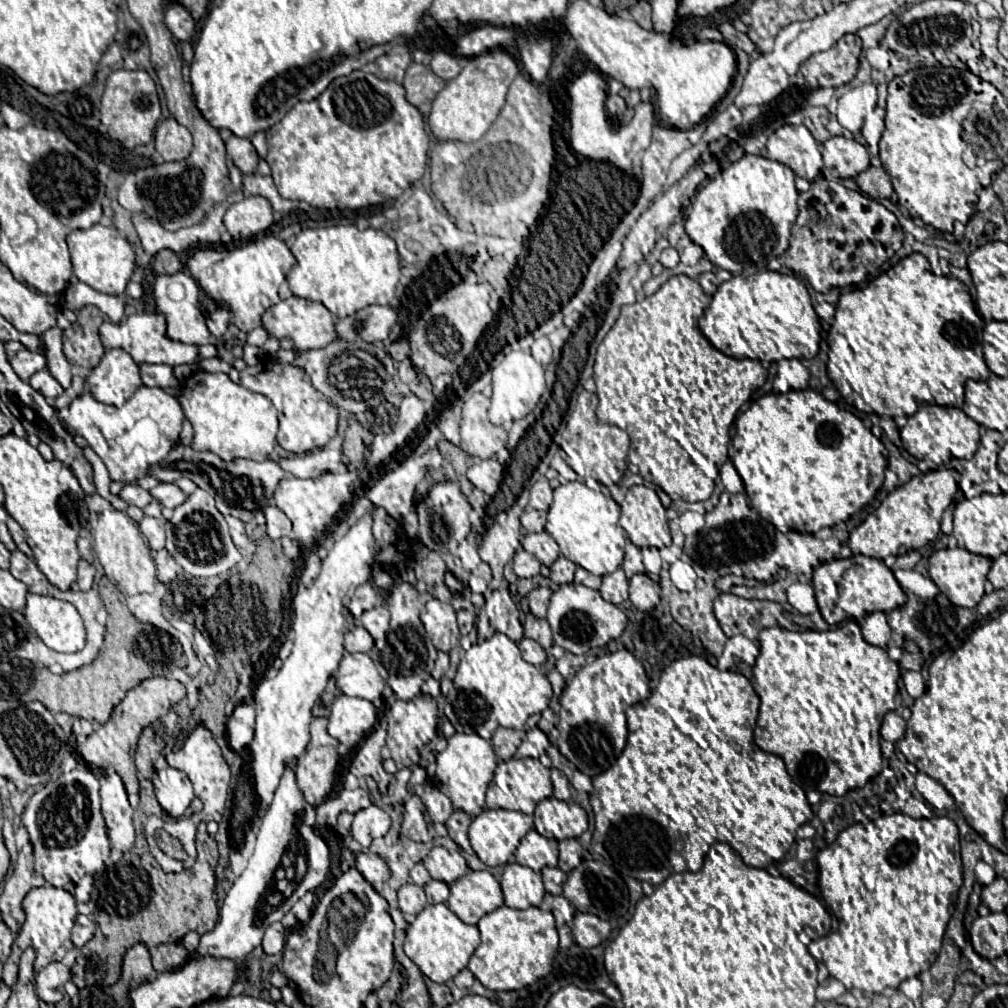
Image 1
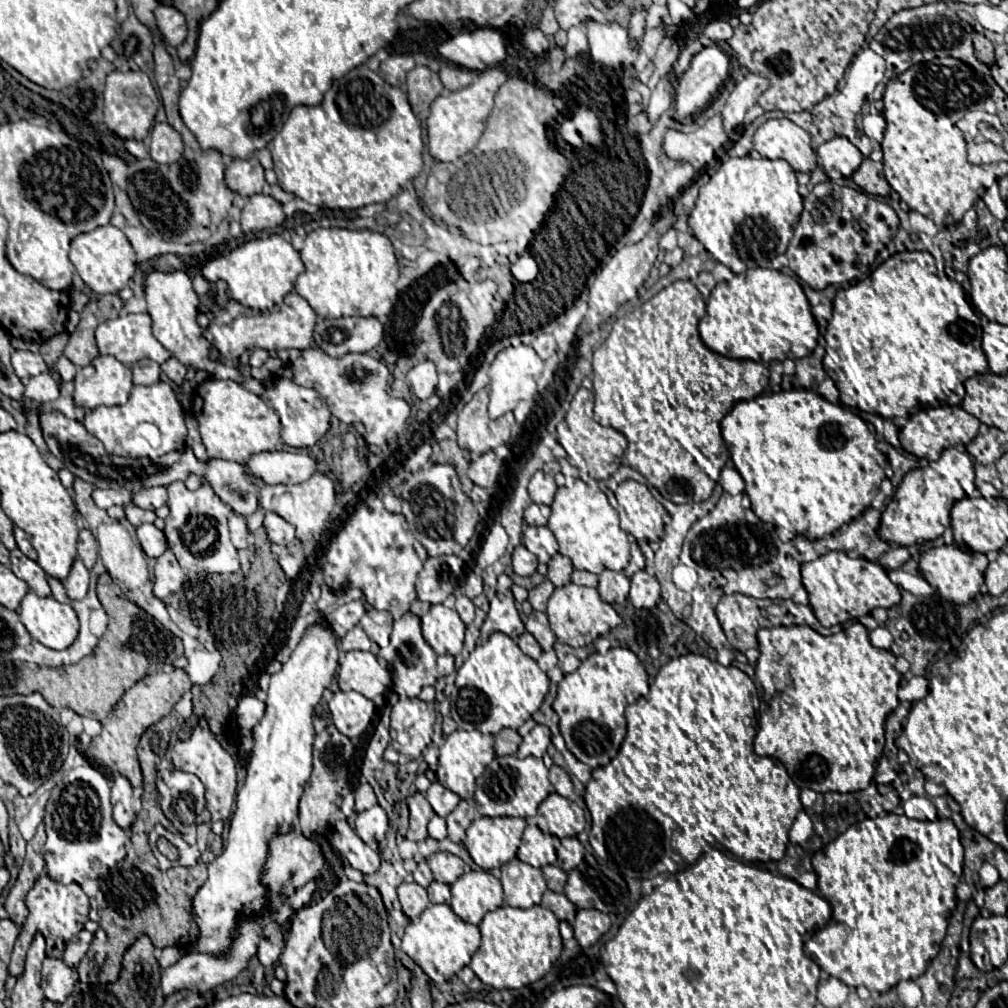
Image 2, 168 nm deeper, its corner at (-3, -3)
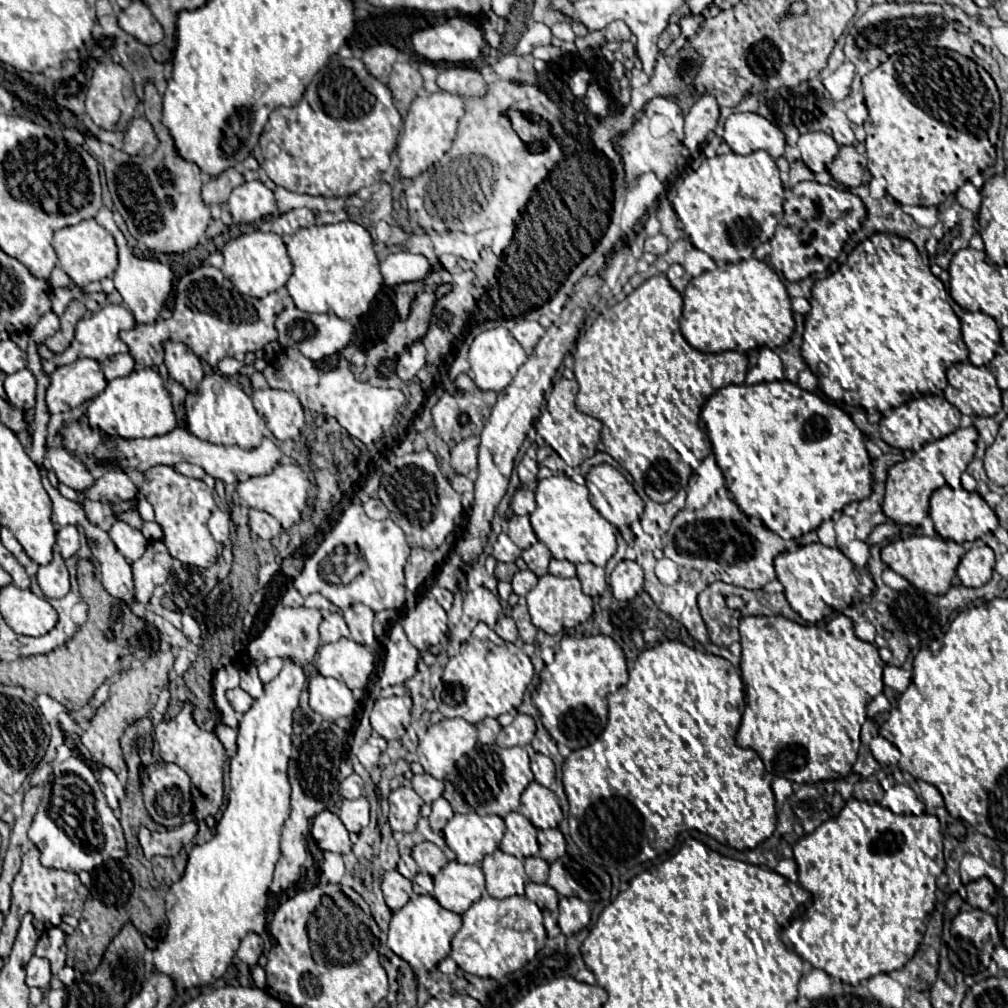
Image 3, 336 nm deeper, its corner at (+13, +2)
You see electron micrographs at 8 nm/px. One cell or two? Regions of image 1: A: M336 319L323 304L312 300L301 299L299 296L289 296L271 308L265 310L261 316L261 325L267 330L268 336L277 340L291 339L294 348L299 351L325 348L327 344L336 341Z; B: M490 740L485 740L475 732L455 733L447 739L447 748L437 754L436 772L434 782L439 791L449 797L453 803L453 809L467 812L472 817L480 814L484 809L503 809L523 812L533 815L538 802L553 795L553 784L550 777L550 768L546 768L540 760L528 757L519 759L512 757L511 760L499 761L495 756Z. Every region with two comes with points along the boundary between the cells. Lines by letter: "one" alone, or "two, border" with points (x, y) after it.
A: one
B: two, border (498, 760), (484, 794), (483, 804), (486, 808)

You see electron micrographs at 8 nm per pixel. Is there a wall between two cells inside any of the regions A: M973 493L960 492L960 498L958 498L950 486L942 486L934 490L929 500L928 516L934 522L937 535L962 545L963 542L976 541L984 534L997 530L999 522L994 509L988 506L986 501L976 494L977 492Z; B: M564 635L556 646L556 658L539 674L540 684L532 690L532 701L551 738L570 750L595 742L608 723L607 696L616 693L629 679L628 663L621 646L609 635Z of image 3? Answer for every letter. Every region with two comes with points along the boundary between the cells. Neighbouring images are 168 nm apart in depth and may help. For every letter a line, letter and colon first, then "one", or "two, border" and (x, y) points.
A: one
B: one

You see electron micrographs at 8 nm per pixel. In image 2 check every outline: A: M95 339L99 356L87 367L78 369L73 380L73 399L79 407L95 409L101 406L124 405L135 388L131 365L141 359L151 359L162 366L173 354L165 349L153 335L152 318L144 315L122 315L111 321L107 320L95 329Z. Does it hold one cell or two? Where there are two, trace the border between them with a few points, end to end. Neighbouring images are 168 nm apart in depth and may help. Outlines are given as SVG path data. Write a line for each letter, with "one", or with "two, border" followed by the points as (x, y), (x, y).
A: two, border (99, 354), (112, 354), (130, 366)

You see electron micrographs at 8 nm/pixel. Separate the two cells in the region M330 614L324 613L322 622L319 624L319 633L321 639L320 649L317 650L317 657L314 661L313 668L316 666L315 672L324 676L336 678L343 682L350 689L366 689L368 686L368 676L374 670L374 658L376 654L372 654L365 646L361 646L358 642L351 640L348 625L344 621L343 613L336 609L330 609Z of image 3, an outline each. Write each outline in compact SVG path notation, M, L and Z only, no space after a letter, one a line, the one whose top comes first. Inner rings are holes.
M330 609L330 614L324 613L322 622L319 624L319 633L321 643L330 643L340 640L340 638L349 638L348 625L344 621L343 613L336 609Z
M350 637L340 638L320 645L313 668L316 666L315 672L336 678L350 689L366 689L368 676L374 670L374 658L376 654Z

